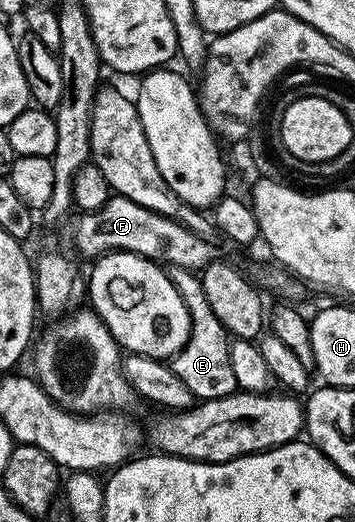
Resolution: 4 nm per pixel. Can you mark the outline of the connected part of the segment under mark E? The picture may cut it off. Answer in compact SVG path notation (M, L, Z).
M169 267L167 274L175 289L179 289L187 305L187 313L191 317L191 333L183 349L179 349L171 359L175 377L179 377L179 381L183 381L187 389L191 389L194 400L197 401L232 395L238 390L238 385L235 372L231 370L230 340L219 317L215 317L215 313L211 313L211 305L207 305L207 297L203 293L200 278L185 267Z

